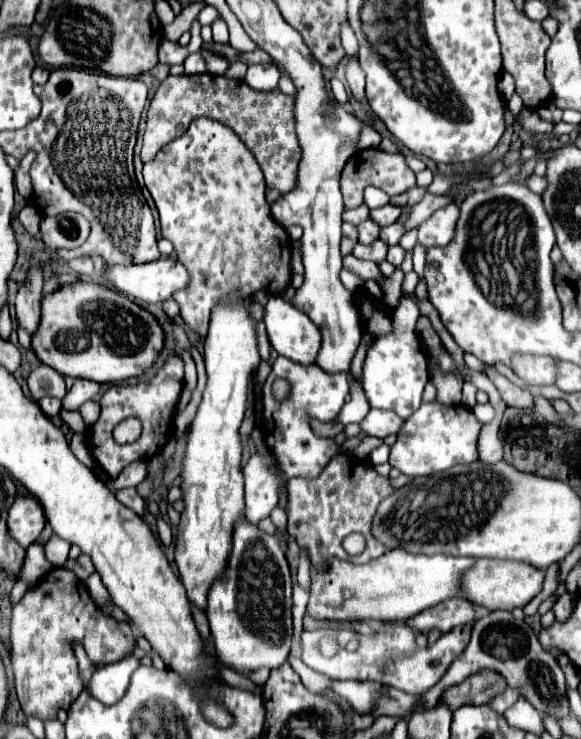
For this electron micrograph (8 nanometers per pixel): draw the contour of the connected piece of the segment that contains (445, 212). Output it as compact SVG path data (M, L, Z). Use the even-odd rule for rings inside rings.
M447 204L419 226L419 244L425 248L447 246L455 234L455 220L459 220L459 206Z

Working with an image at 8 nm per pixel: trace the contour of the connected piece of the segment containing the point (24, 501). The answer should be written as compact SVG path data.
M19 496L15 498L13 506L9 508L9 534L23 546L31 546L39 534L43 532L47 518L43 516L43 506L39 500L29 498L29 496Z

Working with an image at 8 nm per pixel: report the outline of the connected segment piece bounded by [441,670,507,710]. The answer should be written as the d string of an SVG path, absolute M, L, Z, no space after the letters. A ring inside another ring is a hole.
M483 670L463 680L463 684L447 688L441 698L449 704L451 710L457 710L461 704L487 704L491 698L495 698L495 694L503 692L505 688L507 680L503 680L503 676L491 670Z

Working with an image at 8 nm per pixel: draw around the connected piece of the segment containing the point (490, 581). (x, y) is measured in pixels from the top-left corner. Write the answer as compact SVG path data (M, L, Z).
M481 558L477 560L463 576L463 592L461 596L471 600L475 606L487 610L513 610L523 608L535 594L539 594L545 580L545 570L533 568L531 564L513 562L513 560L493 560Z

